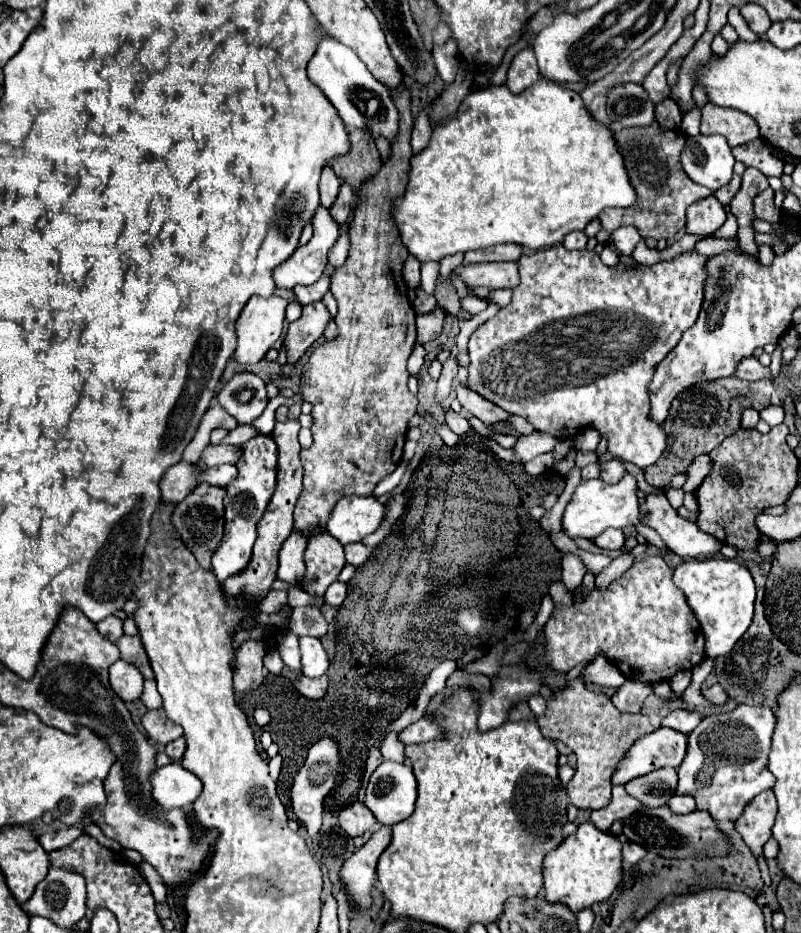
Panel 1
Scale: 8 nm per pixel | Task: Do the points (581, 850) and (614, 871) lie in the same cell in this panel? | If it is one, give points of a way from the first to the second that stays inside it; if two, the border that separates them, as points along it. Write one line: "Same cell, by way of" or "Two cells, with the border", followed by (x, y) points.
Same cell, by way of (599, 866)

